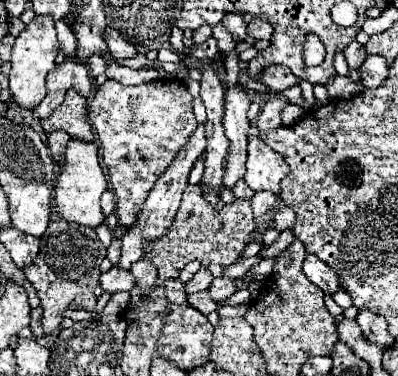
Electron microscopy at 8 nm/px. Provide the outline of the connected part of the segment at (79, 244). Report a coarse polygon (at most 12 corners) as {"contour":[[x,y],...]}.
{"contour":[[57,213],[23,273],[45,335],[75,303],[95,309],[107,249],[95,229]]}

